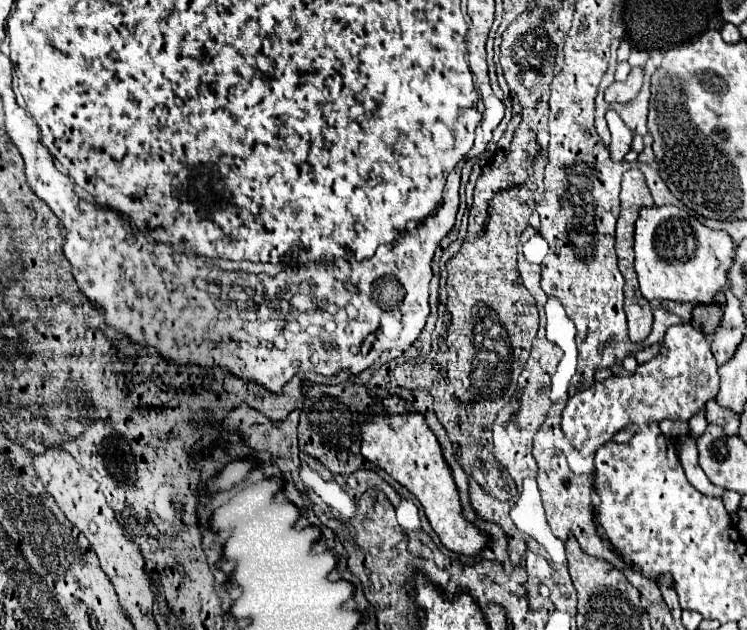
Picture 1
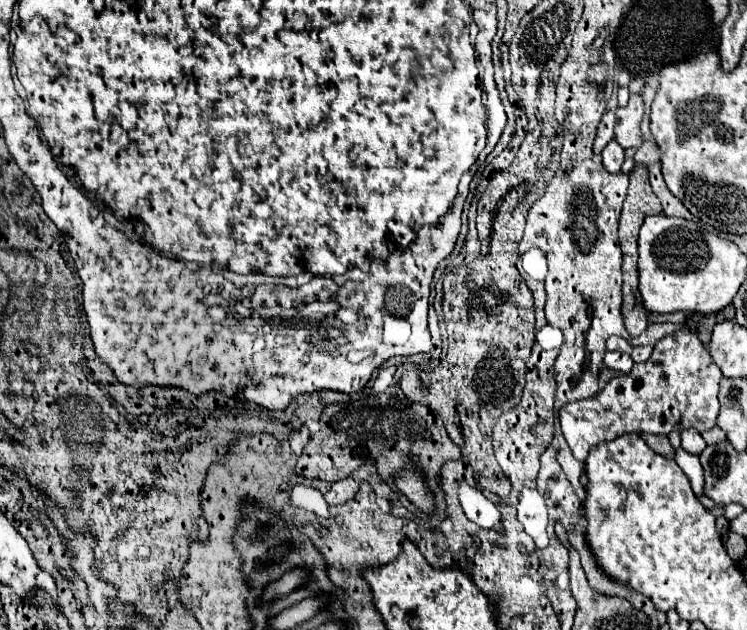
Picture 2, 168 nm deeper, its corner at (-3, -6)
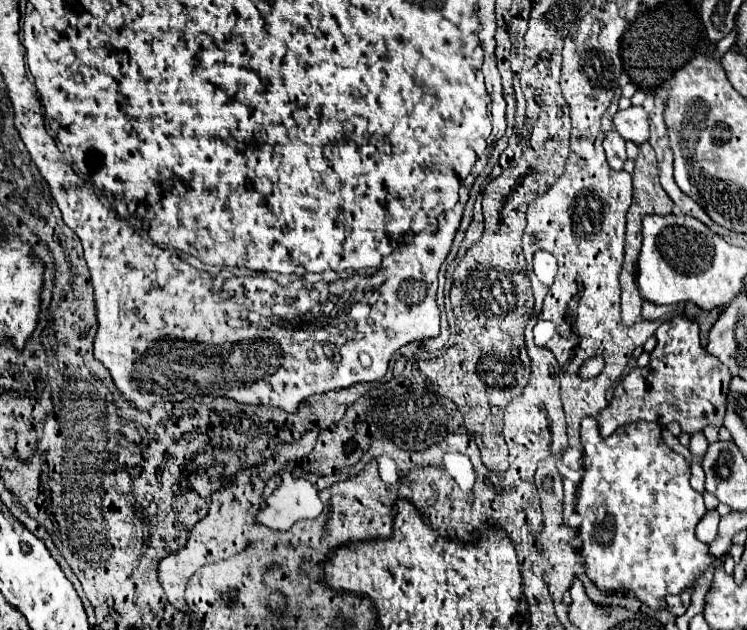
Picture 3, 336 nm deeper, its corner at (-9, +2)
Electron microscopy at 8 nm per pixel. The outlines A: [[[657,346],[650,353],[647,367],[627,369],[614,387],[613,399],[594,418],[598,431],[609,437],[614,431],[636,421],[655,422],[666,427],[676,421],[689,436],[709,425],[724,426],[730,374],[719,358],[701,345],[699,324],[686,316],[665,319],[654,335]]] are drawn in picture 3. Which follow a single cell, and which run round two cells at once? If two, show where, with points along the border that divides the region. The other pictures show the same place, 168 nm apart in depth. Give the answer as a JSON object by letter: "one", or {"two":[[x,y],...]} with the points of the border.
{"A":"one"}

